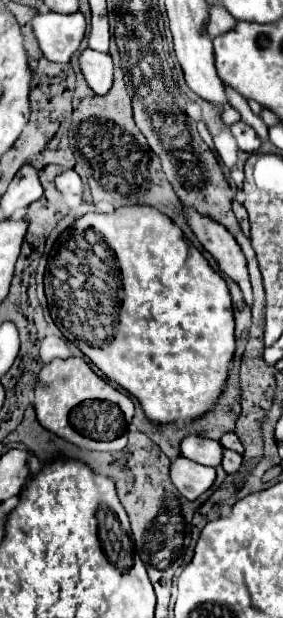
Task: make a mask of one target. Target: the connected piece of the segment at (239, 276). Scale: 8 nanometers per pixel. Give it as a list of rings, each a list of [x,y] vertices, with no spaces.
[[[185,212],[185,214],[187,214],[191,230],[195,232],[195,236],[203,244],[203,248],[217,260],[221,272],[225,272],[231,280],[235,280],[239,284],[239,288],[245,296],[245,302],[251,306],[253,290],[251,290],[251,282],[249,282],[247,262],[245,262],[245,256],[243,256],[239,244],[235,242],[235,238],[227,232],[227,228],[213,222],[211,218],[205,218],[197,212],[193,212],[193,214]]]

